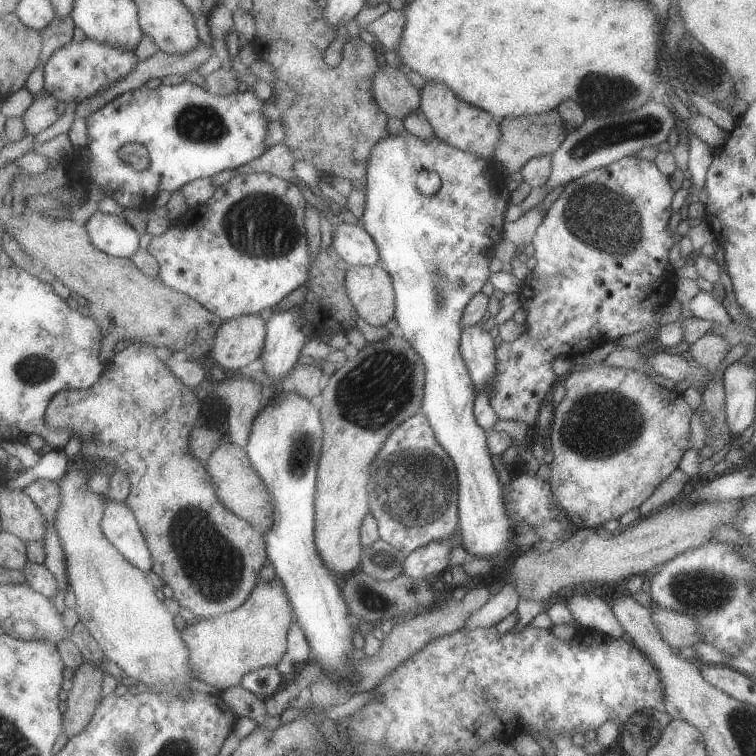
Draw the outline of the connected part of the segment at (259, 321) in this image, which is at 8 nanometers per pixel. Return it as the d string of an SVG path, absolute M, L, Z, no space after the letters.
M258 314L227 319L216 335L213 361L227 370L239 370L261 357L268 338L268 321Z

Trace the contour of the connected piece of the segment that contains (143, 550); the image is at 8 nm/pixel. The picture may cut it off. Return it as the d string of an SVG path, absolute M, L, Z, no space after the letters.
M109 501L101 523L103 532L138 569L146 573L153 568L153 555L134 510L129 505Z

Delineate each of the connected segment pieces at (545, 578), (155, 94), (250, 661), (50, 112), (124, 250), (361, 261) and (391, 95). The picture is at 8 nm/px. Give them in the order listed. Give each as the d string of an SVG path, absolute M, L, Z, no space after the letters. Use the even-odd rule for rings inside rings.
M743 499L694 503L679 503L677 500L620 528L609 538L599 537L594 528L577 529L570 539L556 544L551 550L542 551L537 547L522 549L507 569L506 583L514 584L519 597L543 602L567 586L577 587L583 582L617 582L627 576L642 576L685 549L697 548L713 540L718 526L735 527L742 504Z
M184 81L179 85L160 85L155 88L144 86L126 92L86 118L90 140L87 146L89 180L101 186L105 195L125 209L150 209L161 190L172 194L181 191L194 180L211 178L227 168L234 171L263 156L268 151L265 138L269 134L269 122L273 117L270 107L253 90L225 96ZM127 143L144 144L150 150L152 161L147 170L138 171L125 164L118 150Z
M276 577L268 584L259 582L249 600L234 611L211 620L201 620L197 624L187 624L182 630L182 635L190 650L190 665L196 673L196 678L214 686L221 693L231 686L241 685L245 676L255 669L279 664L285 652L288 652L288 632L295 622L292 606L287 591Z
M44 90L40 98L26 110L23 117L26 131L29 134L37 136L39 132L53 126L59 120L60 115L57 114L57 108L55 108L58 101L56 96L50 95Z
M96 211L87 221L93 244L114 257L131 259L140 249L140 232L122 215Z
M342 222L333 230L331 247L350 265L386 268L376 240L364 226Z
M381 65L374 76L374 95L379 106L389 117L404 122L410 112L420 108L420 89L407 78L407 70L393 65Z

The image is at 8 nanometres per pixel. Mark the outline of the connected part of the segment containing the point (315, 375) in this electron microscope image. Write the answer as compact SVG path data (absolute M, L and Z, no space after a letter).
M317 364L300 365L284 382L284 390L295 391L318 401L320 394L324 391L324 388L321 388L321 378L323 378L321 366Z

